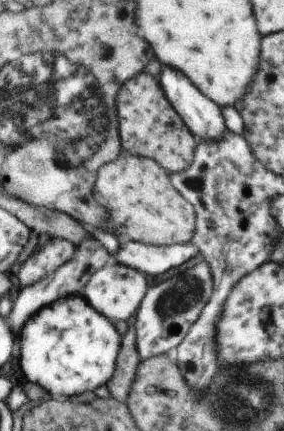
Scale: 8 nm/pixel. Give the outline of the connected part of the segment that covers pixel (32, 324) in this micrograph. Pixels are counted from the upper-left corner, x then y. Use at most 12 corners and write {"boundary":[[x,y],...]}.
{"boundary":[[82,295],[39,309],[19,365],[53,395],[107,386],[122,335]]}

